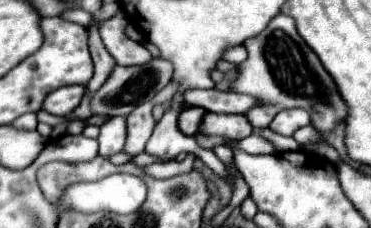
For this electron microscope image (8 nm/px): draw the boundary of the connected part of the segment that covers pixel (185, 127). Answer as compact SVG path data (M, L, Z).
M189 107L189 109L181 111L177 125L183 131L183 135L195 135L197 133L197 127L199 127L203 113L205 111L201 111L201 107Z

